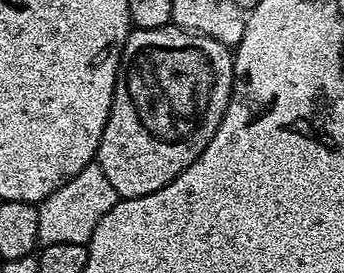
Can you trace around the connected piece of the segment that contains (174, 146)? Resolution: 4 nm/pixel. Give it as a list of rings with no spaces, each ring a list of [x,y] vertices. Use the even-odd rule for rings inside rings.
[[[166,26],[163,28],[138,28],[130,31],[129,39],[125,42],[127,60],[131,60],[131,92],[133,98],[141,110],[141,116],[145,124],[155,132],[155,136],[161,142],[147,144],[149,150],[157,152],[137,152],[137,156],[159,156],[159,158],[129,158],[123,154],[123,148],[117,148],[117,144],[109,142],[109,134],[103,134],[103,138],[97,147],[95,162],[107,174],[107,182],[115,186],[118,197],[139,198],[143,194],[155,194],[155,190],[163,190],[167,182],[171,182],[211,142],[215,130],[219,130],[219,122],[229,105],[229,95],[233,93],[233,52],[226,45],[215,42],[206,36],[198,36],[196,32],[187,32],[184,28]]]

